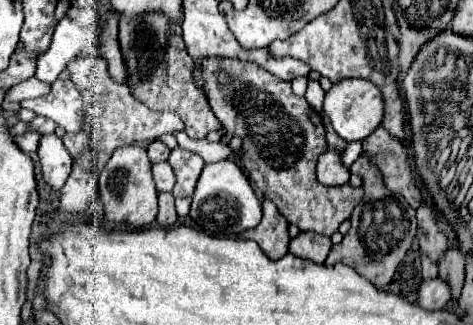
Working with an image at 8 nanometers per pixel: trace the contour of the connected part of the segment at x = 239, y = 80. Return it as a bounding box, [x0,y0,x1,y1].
[204,58,364,236]

